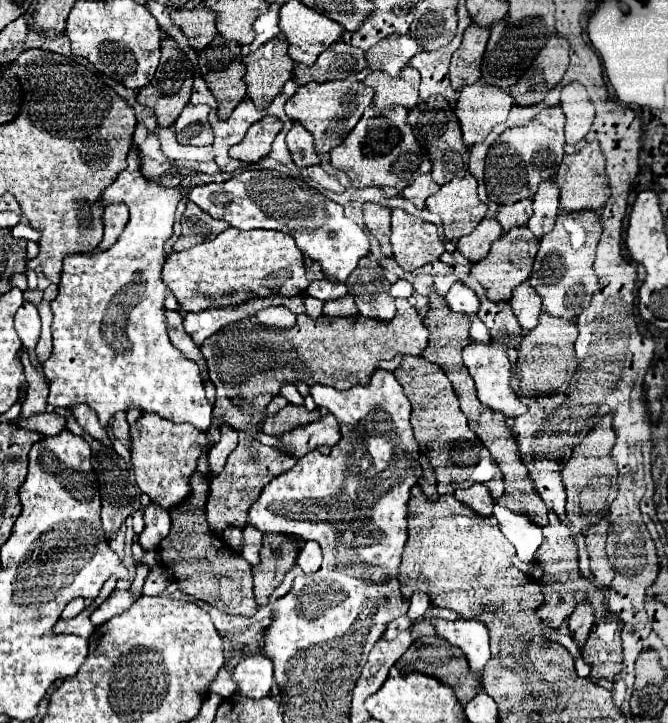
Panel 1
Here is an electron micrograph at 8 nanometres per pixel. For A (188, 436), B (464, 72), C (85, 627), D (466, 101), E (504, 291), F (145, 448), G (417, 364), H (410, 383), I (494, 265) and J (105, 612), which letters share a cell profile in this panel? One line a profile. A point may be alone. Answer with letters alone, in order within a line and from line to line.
A F
B
C
D
E I
G H
J

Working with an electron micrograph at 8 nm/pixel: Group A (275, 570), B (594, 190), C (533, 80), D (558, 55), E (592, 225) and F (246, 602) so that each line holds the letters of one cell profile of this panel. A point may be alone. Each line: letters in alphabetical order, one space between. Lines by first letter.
A
B
C D
E
F

